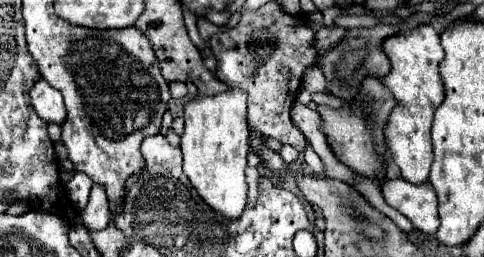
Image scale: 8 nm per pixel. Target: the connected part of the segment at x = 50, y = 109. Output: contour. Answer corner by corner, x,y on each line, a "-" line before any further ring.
44,78
36,80
36,86
30,88
30,102
42,120
56,124
64,122
66,108
62,102
62,94
56,88
52,88

